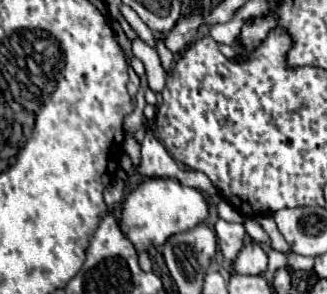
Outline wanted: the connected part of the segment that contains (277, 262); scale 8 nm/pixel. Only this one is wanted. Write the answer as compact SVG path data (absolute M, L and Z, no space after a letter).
M268 251L268 271L270 273L284 267L284 265L286 265L286 259L284 259L284 255L280 251Z

